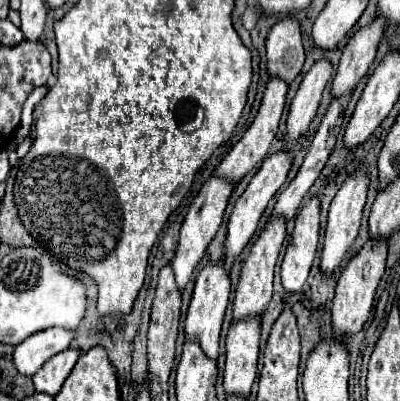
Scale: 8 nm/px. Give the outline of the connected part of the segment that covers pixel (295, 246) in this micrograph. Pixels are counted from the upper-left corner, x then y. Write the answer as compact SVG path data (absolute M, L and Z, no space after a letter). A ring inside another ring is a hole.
M310 199L298 213L294 221L294 233L286 247L282 261L282 285L286 293L302 291L306 277L310 273L320 231L320 201Z

